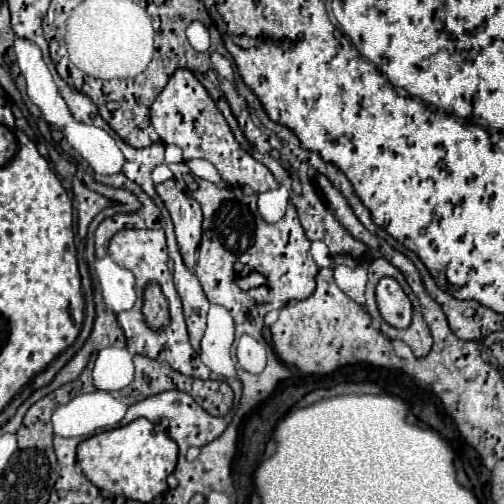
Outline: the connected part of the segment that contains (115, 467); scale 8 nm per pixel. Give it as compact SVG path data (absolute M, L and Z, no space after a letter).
M135 419L129 425L97 433L77 447L77 461L85 477L99 489L113 495L123 495L141 503L151 503L155 497L163 495L169 485L167 477L177 465L177 443L167 435L155 431L155 425L147 419Z

